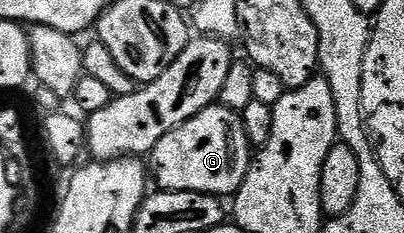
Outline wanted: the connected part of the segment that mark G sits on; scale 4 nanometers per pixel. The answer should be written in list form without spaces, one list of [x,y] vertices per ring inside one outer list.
[[[215,102],[204,110],[200,110],[200,114],[188,118],[188,122],[176,126],[168,134],[164,134],[164,138],[160,138],[160,142],[156,142],[156,146],[148,154],[148,168],[152,173],[153,183],[155,180],[158,183],[155,185],[161,191],[188,190],[200,194],[212,194],[219,198],[230,198],[244,182],[250,169],[251,159],[252,145],[242,125],[241,115],[233,112],[231,108],[225,108],[222,104]]]

